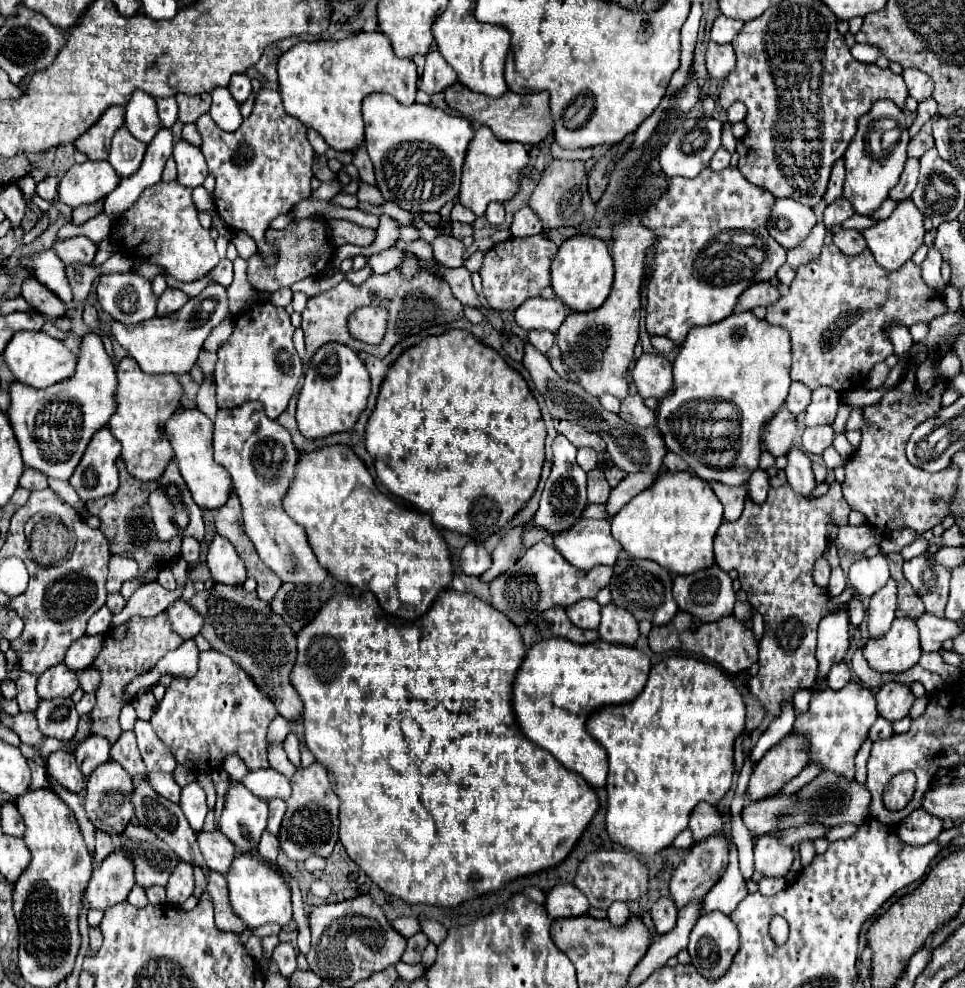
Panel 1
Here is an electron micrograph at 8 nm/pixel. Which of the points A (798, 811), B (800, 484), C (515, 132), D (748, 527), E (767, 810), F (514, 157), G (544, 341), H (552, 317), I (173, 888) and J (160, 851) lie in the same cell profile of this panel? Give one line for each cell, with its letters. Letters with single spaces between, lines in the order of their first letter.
A E
B
C
D
F
G
H
I
J

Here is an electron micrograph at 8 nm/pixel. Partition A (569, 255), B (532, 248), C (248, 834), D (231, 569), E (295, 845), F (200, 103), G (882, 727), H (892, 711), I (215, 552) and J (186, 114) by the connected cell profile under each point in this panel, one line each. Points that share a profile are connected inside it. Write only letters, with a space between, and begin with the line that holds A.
A
B
C
D I
E
F J
G
H

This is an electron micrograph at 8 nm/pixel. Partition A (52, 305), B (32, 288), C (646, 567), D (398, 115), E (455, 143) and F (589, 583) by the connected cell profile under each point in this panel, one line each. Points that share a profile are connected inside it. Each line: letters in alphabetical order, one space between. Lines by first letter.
A B
C
D E
F

